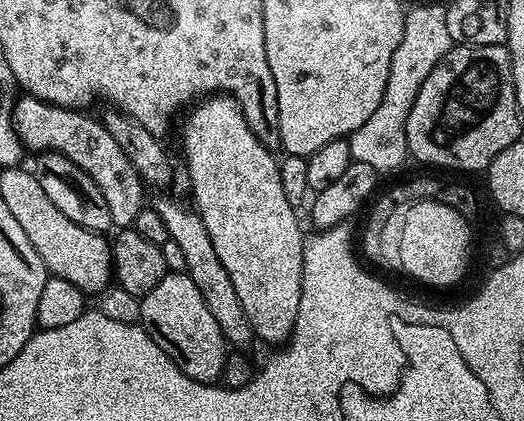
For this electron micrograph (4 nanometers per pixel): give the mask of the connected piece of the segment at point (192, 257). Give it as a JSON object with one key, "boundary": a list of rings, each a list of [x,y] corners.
{"boundary":[[[161,193],[157,200],[152,200],[151,205],[167,224],[169,237],[175,241],[175,245],[181,247],[183,257],[187,260],[184,274],[189,275],[199,288],[199,293],[203,293],[203,302],[211,312],[211,317],[215,317],[226,344],[233,346],[234,343],[237,346],[234,348],[245,349],[245,346],[255,339],[251,321],[247,321],[247,313],[243,313],[243,305],[235,293],[235,285],[231,285],[231,277],[227,274],[227,269],[223,269],[223,261],[219,261],[218,255],[215,254],[215,245],[211,245],[207,225],[203,225],[196,210],[186,200],[185,204],[183,200],[165,194],[169,193]]]}

